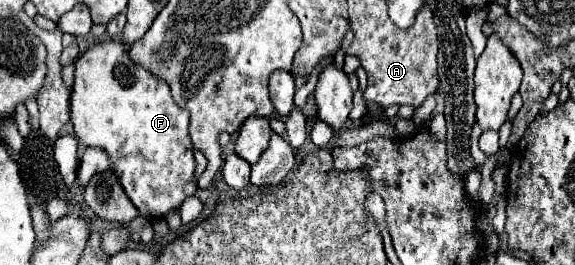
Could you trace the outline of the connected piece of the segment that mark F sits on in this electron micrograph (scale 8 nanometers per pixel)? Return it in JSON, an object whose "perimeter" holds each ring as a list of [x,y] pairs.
{"perimeter":[[[105,40],[89,46],[75,62],[75,80],[71,90],[71,122],[75,136],[85,146],[103,148],[111,156],[111,168],[119,176],[127,196],[137,206],[139,214],[161,218],[165,212],[175,210],[181,202],[195,194],[193,180],[193,144],[189,138],[189,112],[183,112],[171,96],[169,86],[135,64],[127,50],[121,50],[119,40]]]}

